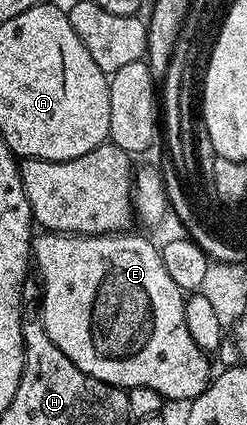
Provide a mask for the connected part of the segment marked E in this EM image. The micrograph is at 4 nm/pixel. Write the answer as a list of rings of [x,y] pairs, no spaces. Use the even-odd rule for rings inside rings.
[[[44,232],[34,242],[34,266],[40,269],[40,278],[44,281],[44,315],[42,321],[50,340],[74,360],[82,372],[94,376],[111,386],[127,388],[130,386],[145,386],[154,388],[165,400],[172,398],[185,398],[191,400],[197,398],[201,392],[210,384],[210,373],[208,374],[209,355],[194,344],[194,336],[190,336],[190,328],[186,328],[186,316],[184,315],[185,291],[168,275],[166,264],[162,260],[158,246],[139,238],[133,232],[121,232],[119,234],[57,234],[55,232]]]

